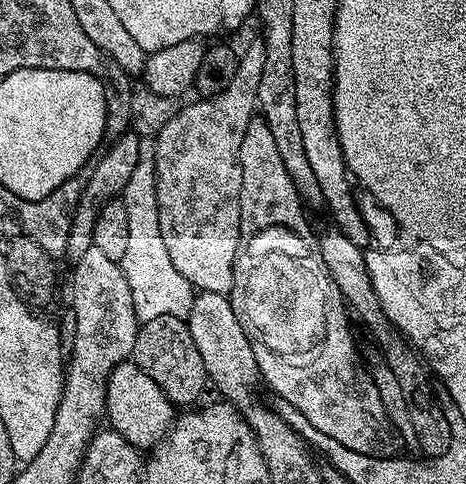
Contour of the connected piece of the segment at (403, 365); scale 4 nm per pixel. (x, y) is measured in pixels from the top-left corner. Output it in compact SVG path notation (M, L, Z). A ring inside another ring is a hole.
M337 230L321 233L318 249L322 255L324 266L328 266L328 274L332 274L332 282L342 291L342 299L352 309L353 315L358 316L366 323L368 331L374 335L374 340L379 344L384 353L388 366L392 366L392 374L400 382L400 391L408 405L408 415L412 417L412 426L416 430L418 448L421 455L433 458L444 454L448 450L450 431L448 430L448 418L443 401L438 401L434 393L435 381L428 371L427 365L416 355L409 343L400 335L397 327L390 323L390 319L384 314L380 306L380 298L372 286L372 278L366 269L366 258L363 249L344 238L344 234ZM358 315L358 316L357 316ZM431 380L431 381L430 381Z

